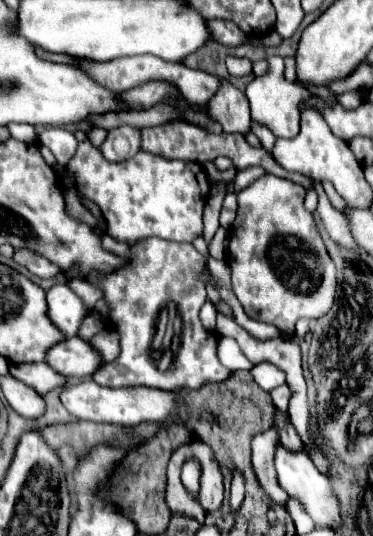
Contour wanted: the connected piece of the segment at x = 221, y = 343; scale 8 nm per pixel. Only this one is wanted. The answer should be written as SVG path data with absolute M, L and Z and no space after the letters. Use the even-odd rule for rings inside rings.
M218 336L218 358L222 362L222 366L226 366L228 370L250 370L252 362L242 354L240 346L236 344L234 338L230 336Z

